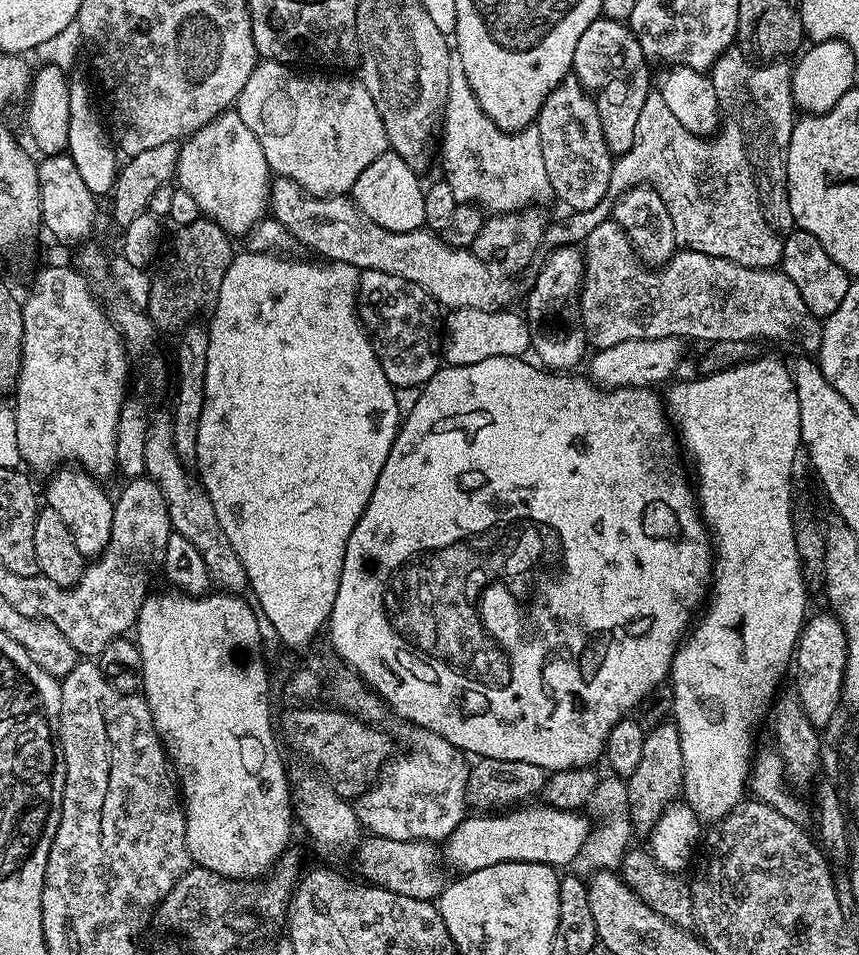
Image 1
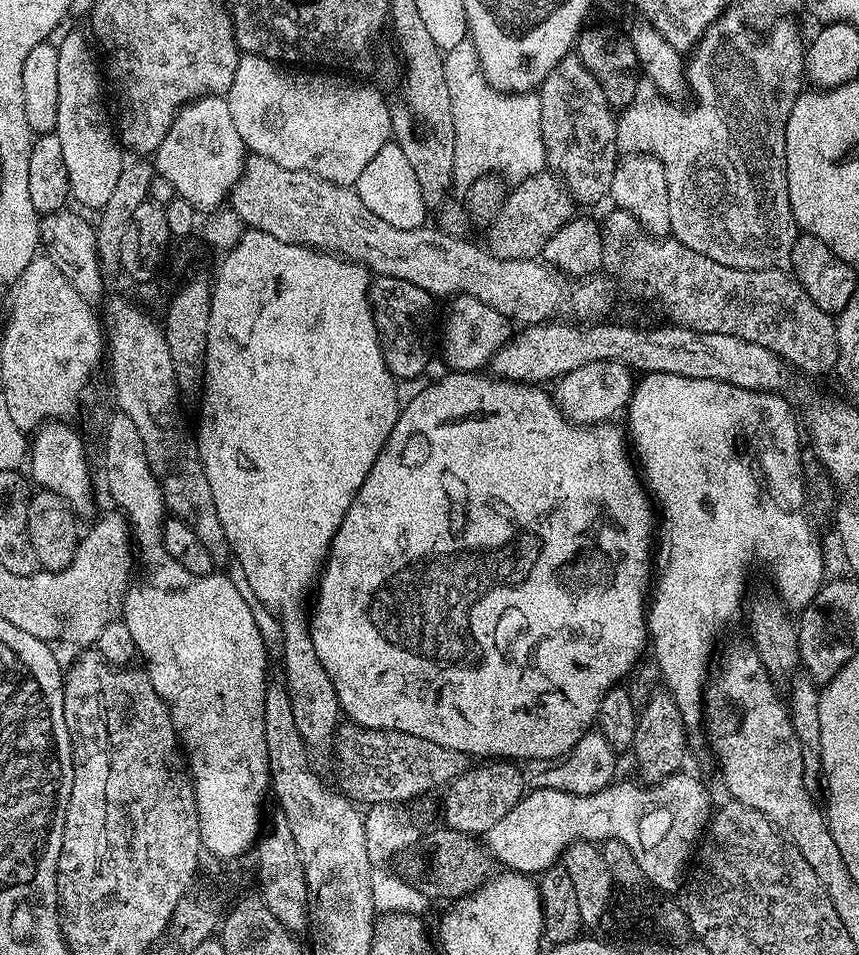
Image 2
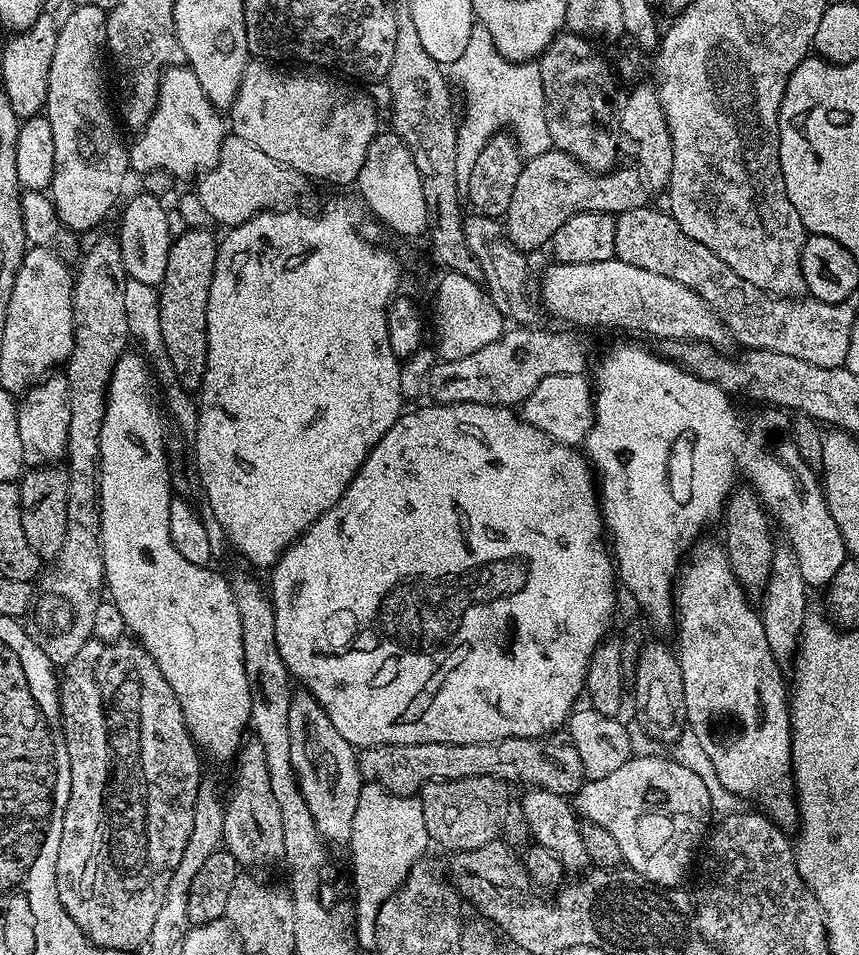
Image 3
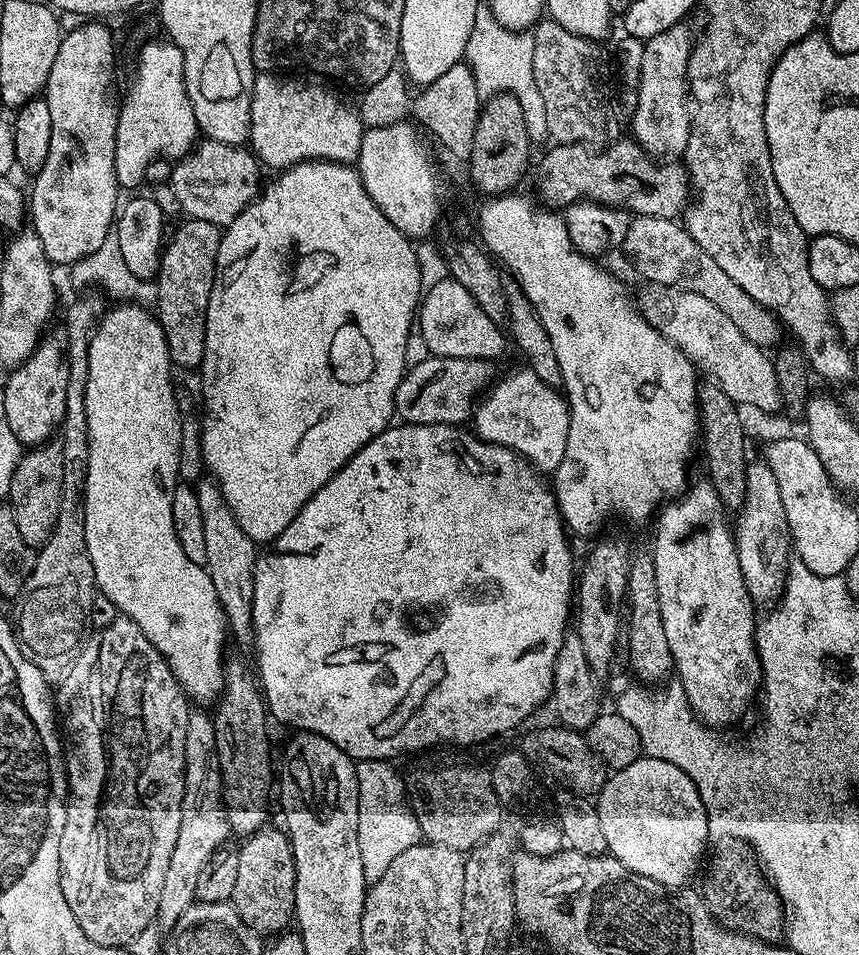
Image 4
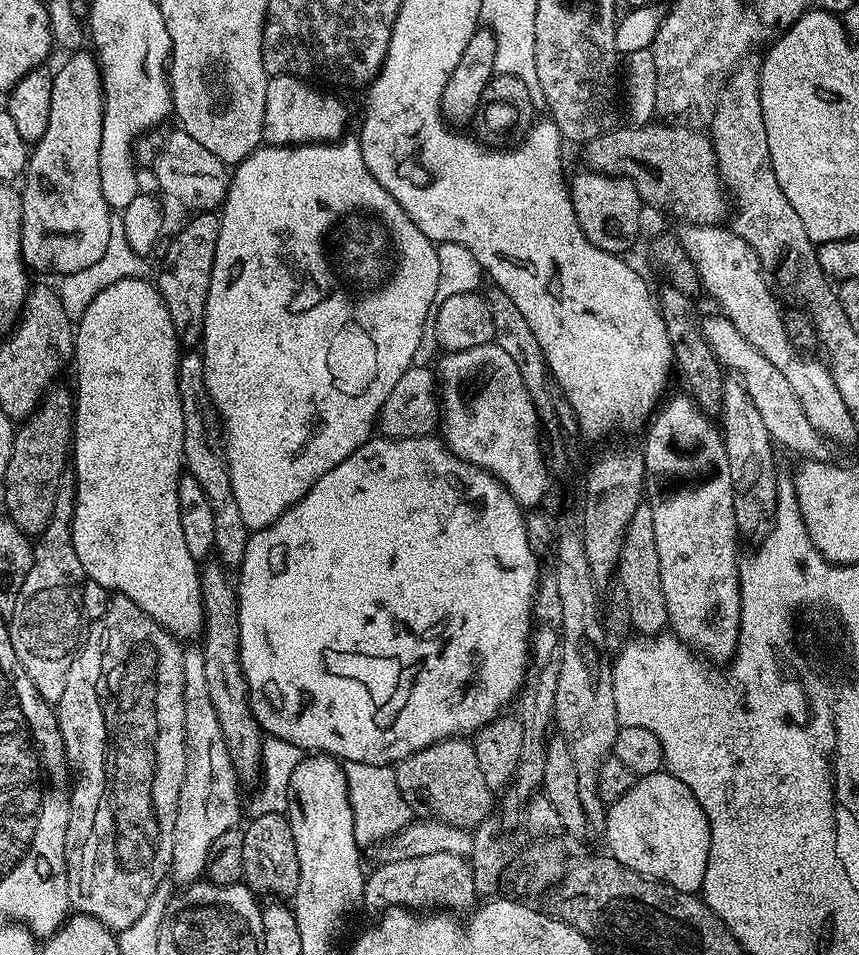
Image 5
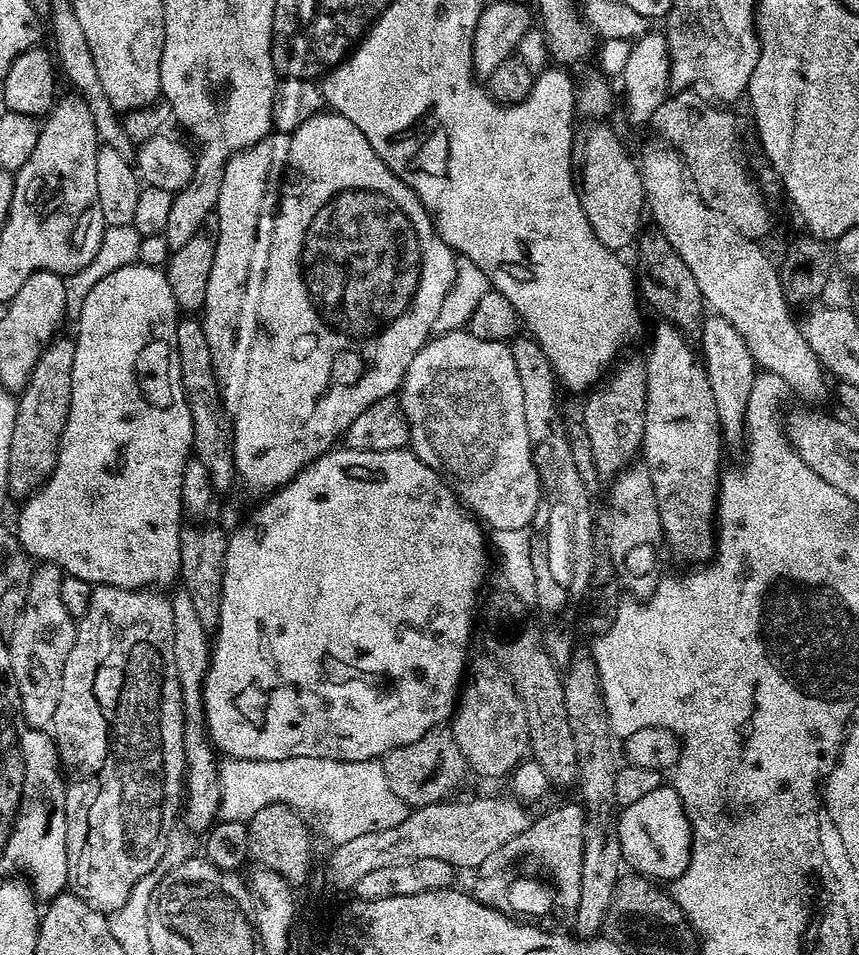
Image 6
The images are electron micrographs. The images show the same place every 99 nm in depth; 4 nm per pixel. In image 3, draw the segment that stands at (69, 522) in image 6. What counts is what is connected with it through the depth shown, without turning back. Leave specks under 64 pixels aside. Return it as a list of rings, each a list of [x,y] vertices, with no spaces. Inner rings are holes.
[[[132,350],[125,351],[114,366],[112,381],[108,383],[108,401],[104,407],[100,435],[100,553],[104,563],[106,592],[114,602],[114,606],[118,606],[122,618],[126,618],[127,631],[152,655],[154,662],[158,662],[158,670],[162,670],[166,682],[170,682],[170,690],[174,690],[182,706],[184,721],[197,749],[205,757],[213,756],[216,760],[235,761],[240,745],[244,743],[252,723],[250,682],[246,676],[246,662],[242,658],[242,618],[238,618],[238,606],[234,603],[229,577],[219,576],[218,573],[212,572],[211,567],[203,568],[194,566],[194,562],[186,562],[186,558],[182,558],[182,554],[174,550],[174,542],[170,542],[170,502],[174,498],[174,492],[172,492],[172,476],[168,473],[168,456],[164,453],[164,420],[156,409],[152,388],[154,389],[154,376],[147,359],[143,355],[135,356]]]

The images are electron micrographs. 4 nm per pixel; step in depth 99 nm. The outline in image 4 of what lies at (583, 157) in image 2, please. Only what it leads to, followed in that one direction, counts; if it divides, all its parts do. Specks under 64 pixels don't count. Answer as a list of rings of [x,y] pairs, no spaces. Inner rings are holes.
[[[551,18],[541,19],[532,37],[534,82],[538,82],[538,94],[542,94],[549,137],[561,144],[589,146],[604,146],[617,139],[621,117],[614,99],[614,68],[608,65],[608,56],[600,49],[603,47],[595,40],[570,34]]]

